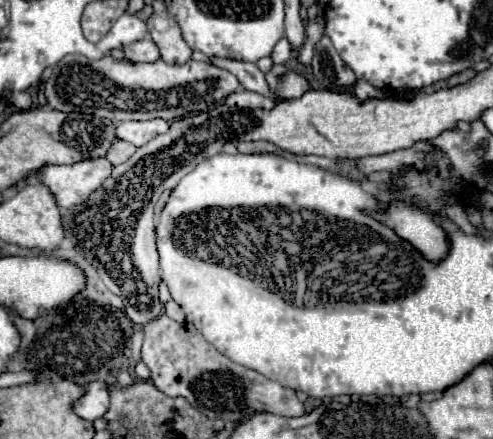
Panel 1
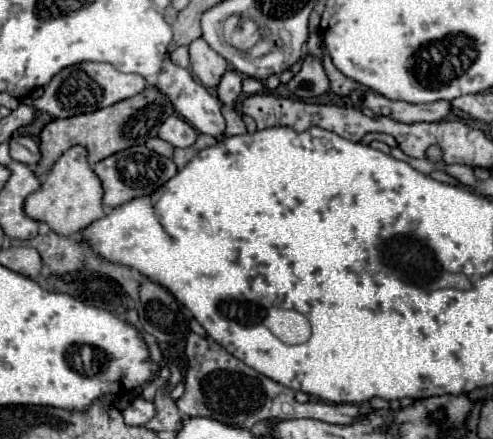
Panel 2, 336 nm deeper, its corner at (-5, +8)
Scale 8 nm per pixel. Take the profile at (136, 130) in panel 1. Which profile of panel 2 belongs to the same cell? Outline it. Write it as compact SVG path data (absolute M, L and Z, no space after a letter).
M172 114L160 124L158 136L170 142L174 148L188 148L196 142L198 132L186 120L180 120L176 114Z

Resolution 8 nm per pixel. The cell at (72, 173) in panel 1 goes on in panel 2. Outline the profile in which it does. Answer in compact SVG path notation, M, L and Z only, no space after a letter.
M132 146L132 148L126 148L122 152L116 152L104 160L100 160L94 166L94 172L100 178L102 188L104 188L102 204L108 208L118 208L134 198L148 196L154 190L158 190L160 186L164 186L176 174L176 164L170 158L164 158L164 156L148 150L146 146Z

